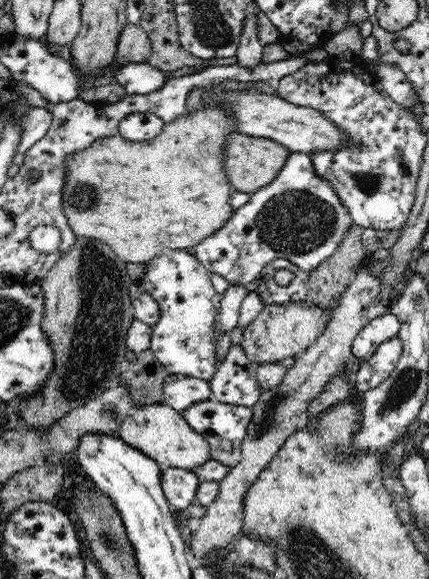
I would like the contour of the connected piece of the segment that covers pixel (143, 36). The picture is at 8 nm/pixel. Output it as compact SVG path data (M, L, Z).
M128 23L119 36L117 44L118 65L125 65L129 62L146 63L151 55L151 42L148 33L138 25Z

